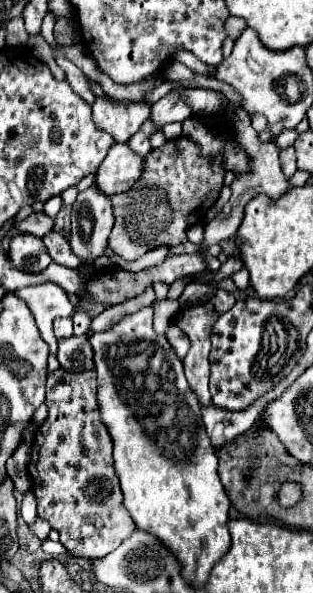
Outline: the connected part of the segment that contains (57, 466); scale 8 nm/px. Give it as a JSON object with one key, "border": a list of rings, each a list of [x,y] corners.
{"border":[[[62,367],[50,371],[46,405],[50,413],[36,429],[28,463],[34,483],[32,493],[38,499],[38,515],[60,533],[60,541],[72,557],[96,559],[98,555],[108,555],[136,525],[122,505],[124,497],[114,471],[112,439],[100,421],[94,371],[70,373]]]}

